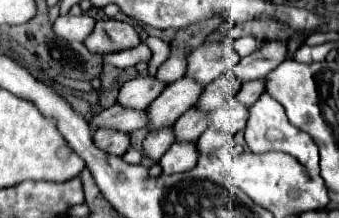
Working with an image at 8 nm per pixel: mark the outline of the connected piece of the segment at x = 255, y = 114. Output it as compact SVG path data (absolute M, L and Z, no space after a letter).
M265 93L265 95L261 95L261 99L255 105L249 107L249 111L251 111L251 117L245 127L245 141L253 153L267 153L267 151L287 153L305 167L305 173L309 177L319 175L319 151L317 151L315 141L307 133L301 133L301 129L297 129L289 123L285 109L281 107L279 101L275 101L273 97L269 97Z

